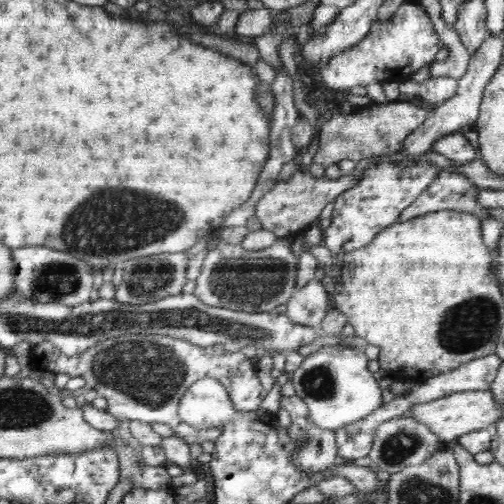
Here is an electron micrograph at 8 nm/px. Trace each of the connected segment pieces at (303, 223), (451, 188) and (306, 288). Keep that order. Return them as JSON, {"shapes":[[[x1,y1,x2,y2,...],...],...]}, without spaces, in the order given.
{"shapes":[[[361,167,346,176,340,176,336,179,327,177,316,178,300,168,288,180,278,181,258,202,256,202,256,218,260,220,262,229,268,229,278,238,288,236,290,232,304,231,311,222,319,222,319,216,322,209,328,202,335,200,345,190,352,188,363,175]],[[439,169,434,182,410,206,402,211,397,222,442,210,474,213,481,221,490,218,485,206,477,203,477,186,468,178,446,169]],[[314,278,309,280,303,287,296,289,292,299,287,302,286,308,287,316,296,324,320,327,322,320,326,318,326,314,329,312,330,296,328,290,322,285,322,281]]]}

